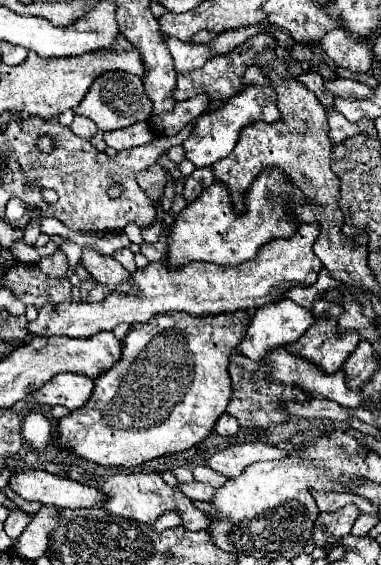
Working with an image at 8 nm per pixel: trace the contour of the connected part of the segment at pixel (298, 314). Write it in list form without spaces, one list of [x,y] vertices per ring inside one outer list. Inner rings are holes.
[[[290,298],[260,306],[248,326],[246,338],[240,342],[238,350],[242,350],[242,354],[250,356],[252,360],[260,360],[270,348],[276,348],[278,344],[292,344],[296,342],[306,328],[310,328],[310,324],[314,324],[314,314],[302,306],[298,306],[296,302],[292,302]]]

